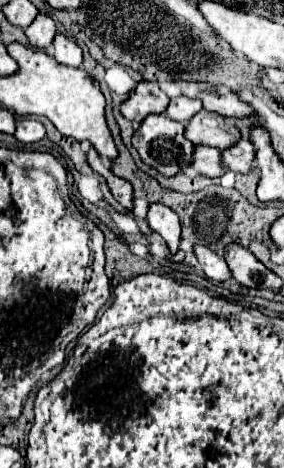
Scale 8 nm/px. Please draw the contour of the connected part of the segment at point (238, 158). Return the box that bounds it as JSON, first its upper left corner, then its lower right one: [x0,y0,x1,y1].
[223,140,255,174]

